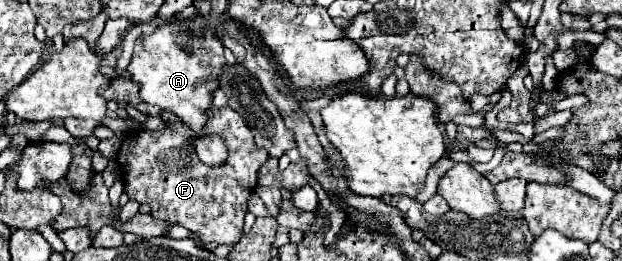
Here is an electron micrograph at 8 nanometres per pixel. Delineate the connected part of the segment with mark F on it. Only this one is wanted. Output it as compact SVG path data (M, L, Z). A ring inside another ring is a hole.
M213 107L213 111L209 113L209 123L205 123L205 131L199 135L199 137L205 137L205 135L223 137L229 155L225 165L219 165L219 167L209 167L201 159L197 159L197 153L189 143L193 139L193 131L189 131L189 127L181 123L181 119L171 115L171 111L161 111L161 119L165 121L165 129L131 131L125 135L125 139L119 145L117 163L121 167L125 193L129 195L129 199L137 203L147 203L155 219L169 221L171 225L181 225L193 231L195 235L199 235L203 243L215 243L215 245L239 243L239 239L243 237L243 219L247 213L247 199L257 185L257 173L263 167L263 163L269 159L269 153L255 145L251 131L245 127L245 119L231 107L221 107L221 109Z

